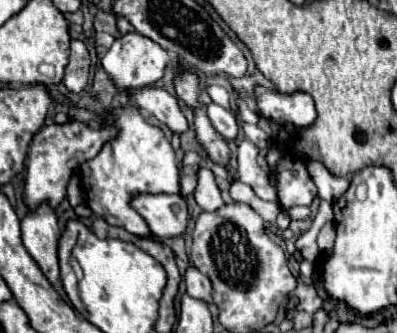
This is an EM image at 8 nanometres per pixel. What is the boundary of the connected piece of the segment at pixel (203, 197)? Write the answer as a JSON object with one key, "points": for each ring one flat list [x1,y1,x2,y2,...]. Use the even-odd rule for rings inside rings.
{"points":[[200,166,200,170,198,170,198,186,194,190,194,198,196,198,198,206,206,212,214,212,224,204,220,190,214,182,214,174,206,166]]}

